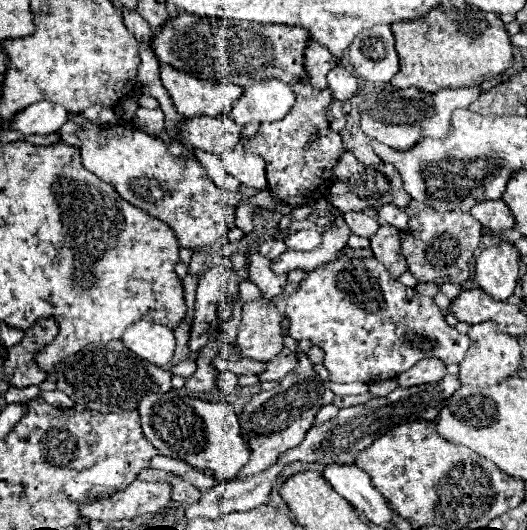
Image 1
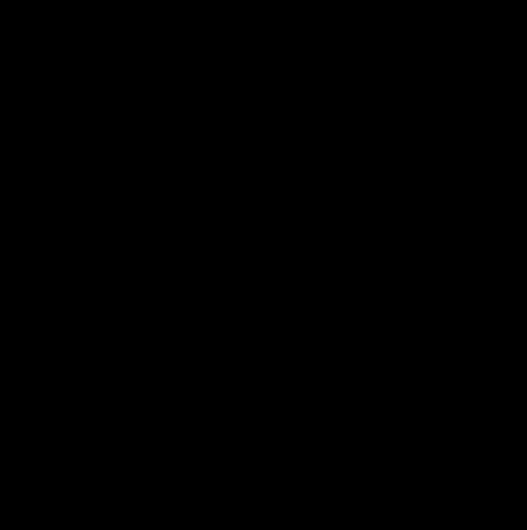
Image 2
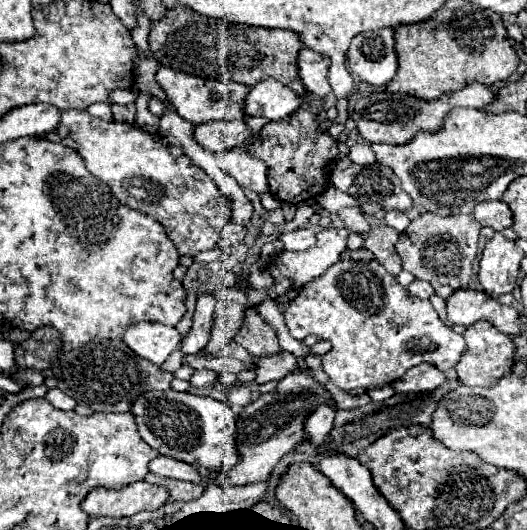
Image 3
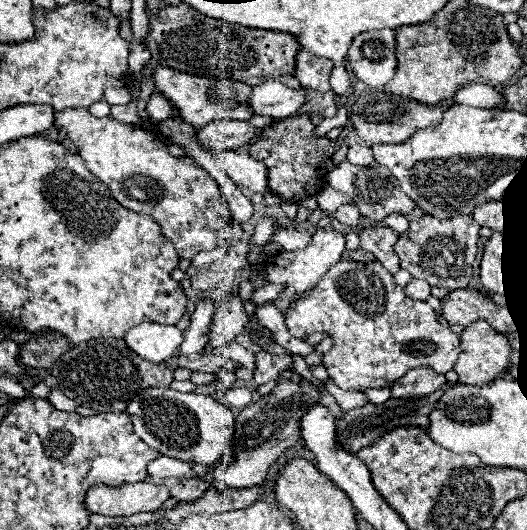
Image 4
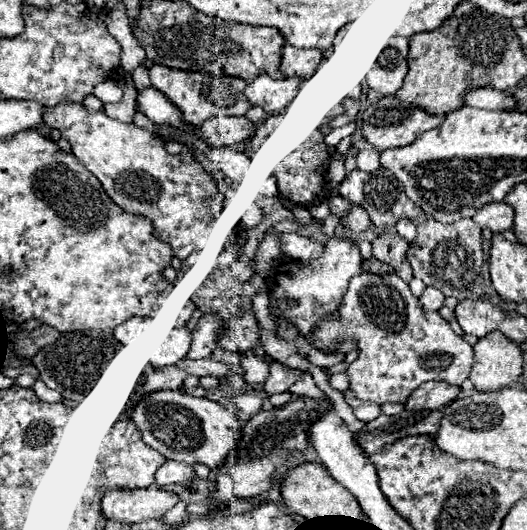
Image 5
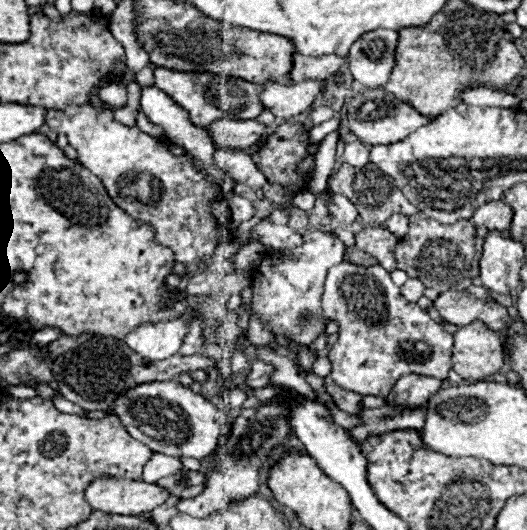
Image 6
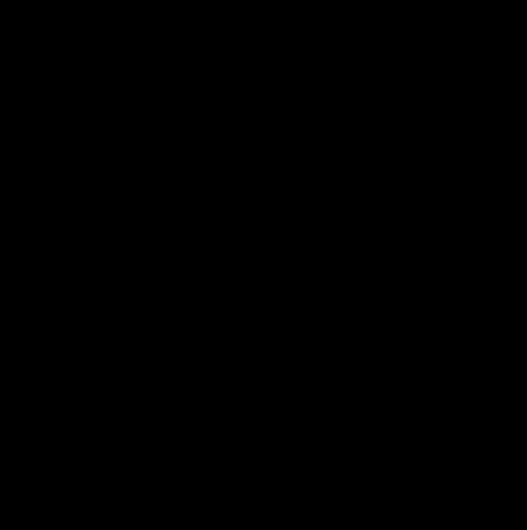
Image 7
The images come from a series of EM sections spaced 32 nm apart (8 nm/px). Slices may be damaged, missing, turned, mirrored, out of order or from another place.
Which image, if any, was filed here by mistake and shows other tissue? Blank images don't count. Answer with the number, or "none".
none

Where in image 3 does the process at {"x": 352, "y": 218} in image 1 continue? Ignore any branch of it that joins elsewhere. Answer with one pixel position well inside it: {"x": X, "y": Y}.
{"x": 352, "y": 217}

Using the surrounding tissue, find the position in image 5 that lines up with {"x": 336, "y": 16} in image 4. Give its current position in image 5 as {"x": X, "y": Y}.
{"x": 321, "y": 7}

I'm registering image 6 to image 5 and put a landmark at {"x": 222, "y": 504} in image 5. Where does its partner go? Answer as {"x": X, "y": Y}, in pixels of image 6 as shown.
{"x": 215, "y": 500}

